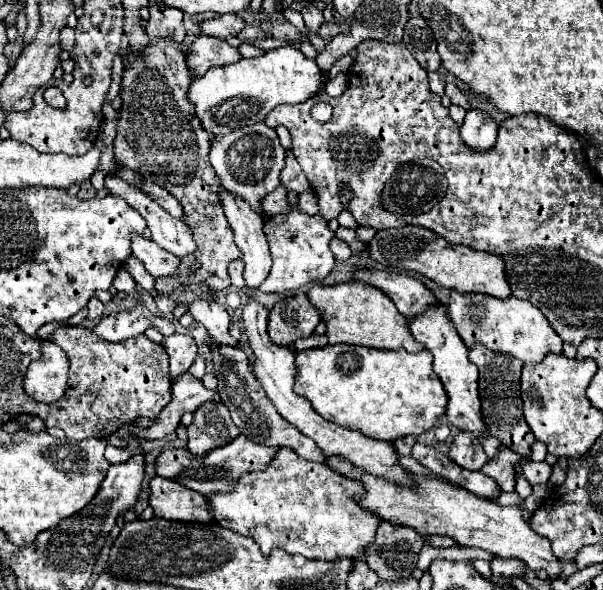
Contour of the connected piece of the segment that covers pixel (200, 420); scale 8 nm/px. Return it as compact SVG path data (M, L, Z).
M204 402L196 412L194 412L194 420L188 426L188 450L196 456L202 456L204 452L208 452L208 448L218 448L220 444L228 444L232 438L236 438L240 432L238 428L232 424L230 412L222 402Z

